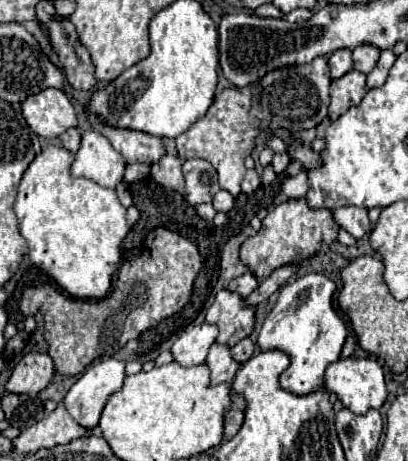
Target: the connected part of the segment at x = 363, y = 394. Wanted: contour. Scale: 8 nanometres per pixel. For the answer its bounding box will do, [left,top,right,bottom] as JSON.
[325,357,387,415]

